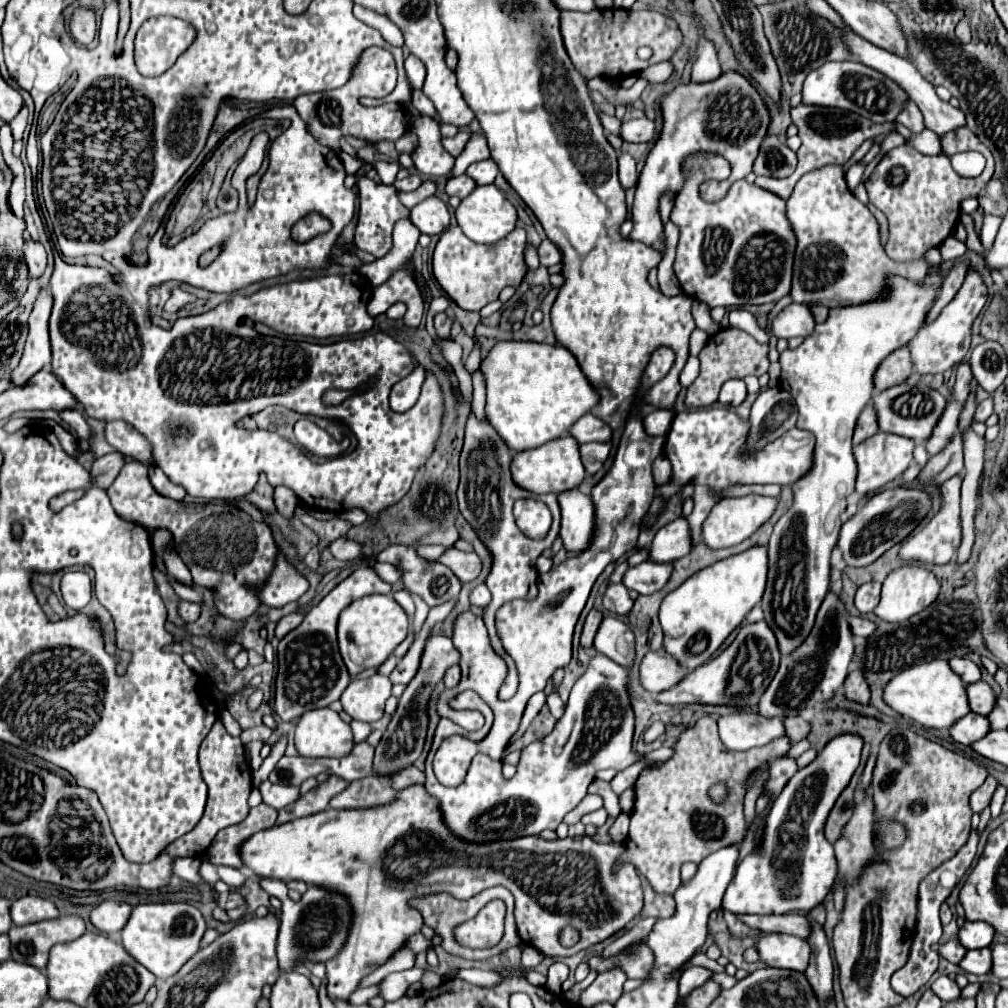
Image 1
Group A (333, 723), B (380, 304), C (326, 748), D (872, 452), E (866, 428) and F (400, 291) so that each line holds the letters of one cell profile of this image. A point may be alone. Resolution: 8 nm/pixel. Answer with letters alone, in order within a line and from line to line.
A C
B F
D
E

